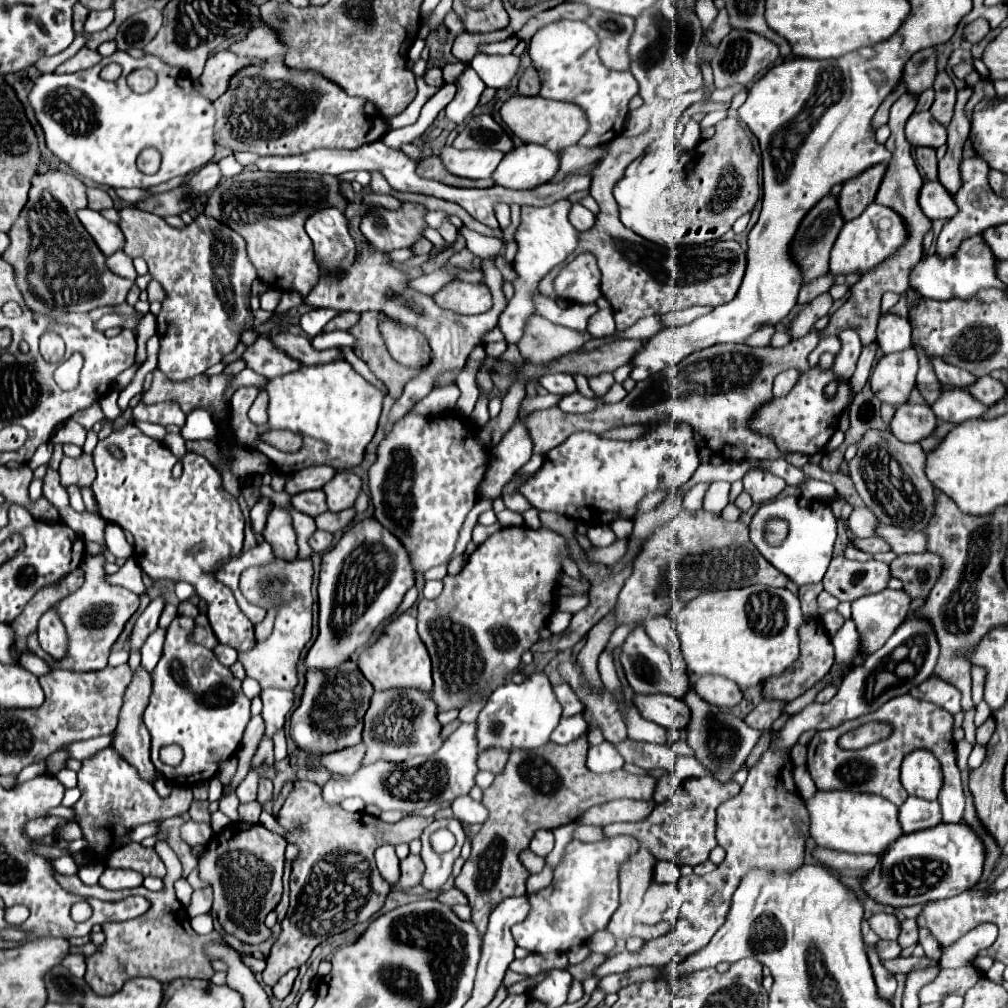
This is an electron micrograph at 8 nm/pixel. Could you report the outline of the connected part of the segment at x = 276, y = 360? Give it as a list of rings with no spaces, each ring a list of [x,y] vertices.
[[[259,336],[243,354],[243,360],[247,368],[253,372],[275,378],[275,376],[285,376],[289,372],[295,372],[301,368],[299,360],[289,356],[285,350],[275,346],[275,342],[269,336]]]

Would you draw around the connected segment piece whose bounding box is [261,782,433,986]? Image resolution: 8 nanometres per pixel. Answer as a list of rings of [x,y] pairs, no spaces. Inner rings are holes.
[[[293,782],[293,790],[289,792],[285,804],[281,806],[277,820],[279,820],[279,824],[295,824],[299,820],[303,824],[303,830],[301,832],[293,830],[287,836],[287,842],[295,842],[301,848],[301,854],[295,860],[293,872],[291,872],[291,906],[289,906],[289,912],[281,924],[283,932],[275,940],[271,954],[267,956],[267,968],[261,974],[263,982],[267,986],[273,986],[289,970],[303,966],[309,960],[313,948],[317,944],[321,944],[323,938],[329,938],[333,934],[341,934],[341,932],[353,928],[355,924],[369,920],[373,914],[377,914],[383,908],[385,898],[391,890],[391,884],[387,880],[383,880],[383,876],[377,872],[375,858],[373,858],[375,848],[387,844],[387,842],[392,845],[409,844],[415,838],[419,839],[421,832],[425,830],[427,824],[431,824],[433,818],[407,816],[395,824],[387,824],[371,814],[365,814],[365,812],[351,814],[351,812],[345,812],[339,804],[325,802],[321,796],[321,788],[313,782]]]

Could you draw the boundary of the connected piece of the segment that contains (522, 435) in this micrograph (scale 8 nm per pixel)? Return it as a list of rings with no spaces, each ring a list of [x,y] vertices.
[[[527,414],[517,416],[515,424],[511,430],[501,438],[501,442],[495,446],[491,454],[491,466],[487,472],[487,478],[479,485],[479,500],[496,499],[501,497],[501,492],[507,478],[513,478],[515,472],[529,462],[533,442],[529,438],[529,432],[525,428],[525,418]]]

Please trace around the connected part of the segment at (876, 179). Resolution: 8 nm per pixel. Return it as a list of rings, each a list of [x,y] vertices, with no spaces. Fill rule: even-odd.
[[[885,162],[871,166],[865,172],[857,174],[855,178],[851,178],[843,184],[837,204],[839,204],[841,216],[845,222],[857,218],[867,208],[867,204],[871,204],[875,200],[875,194],[877,194],[877,188],[879,188],[885,168],[887,168]]]

